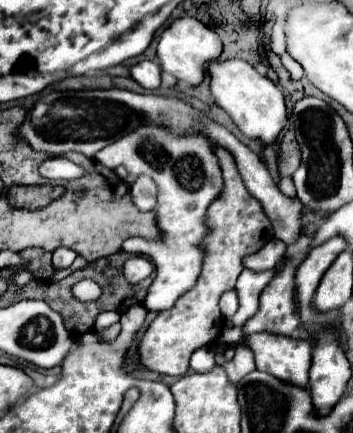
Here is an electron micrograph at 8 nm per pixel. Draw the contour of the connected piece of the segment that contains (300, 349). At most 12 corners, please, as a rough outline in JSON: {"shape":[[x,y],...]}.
{"shape":[[271,333],[247,337],[259,371],[307,387],[307,341]]}

